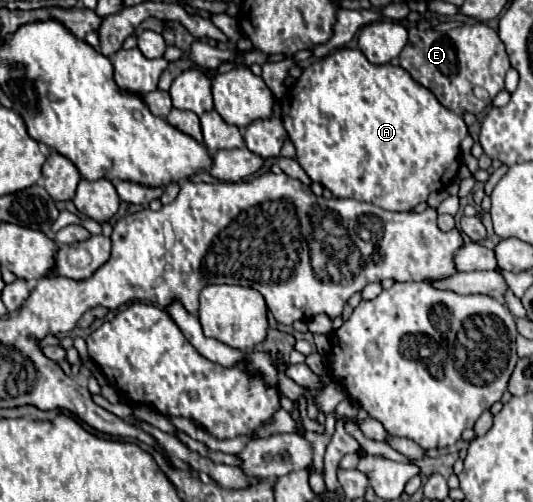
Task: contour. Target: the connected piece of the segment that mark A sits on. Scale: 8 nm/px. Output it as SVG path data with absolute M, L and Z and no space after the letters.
M338 49L332 55L328 55L326 59L312 63L312 67L308 71L304 71L300 75L300 79L296 81L296 85L288 91L288 95L282 101L282 123L284 129L288 131L290 141L296 147L298 153L298 163L300 167L310 175L312 181L322 183L326 189L330 189L334 193L334 197L342 197L342 199L356 199L356 201L366 201L372 205L378 205L386 211L410 211L412 207L416 207L418 203L426 201L430 195L430 187L432 189L442 189L444 185L448 185L458 171L458 155L460 155L460 141L468 135L468 127L464 123L464 119L456 113L452 113L450 109L446 109L444 105L438 103L438 99L424 89L422 85L418 85L402 67L394 67L394 65L372 65L364 53L360 49Z

